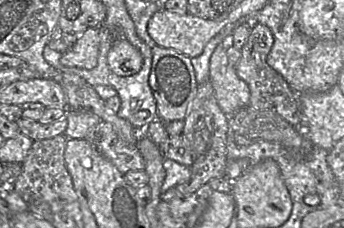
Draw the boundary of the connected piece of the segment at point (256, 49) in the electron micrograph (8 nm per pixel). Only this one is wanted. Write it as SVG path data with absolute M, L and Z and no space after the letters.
M262 24L253 25L249 38L241 49L241 58L235 67L235 71L249 86L250 101L248 107L256 110L272 111L293 126L303 127L304 118L301 112L301 95L294 91L283 76L267 63L267 57L273 43L273 34L267 26Z

